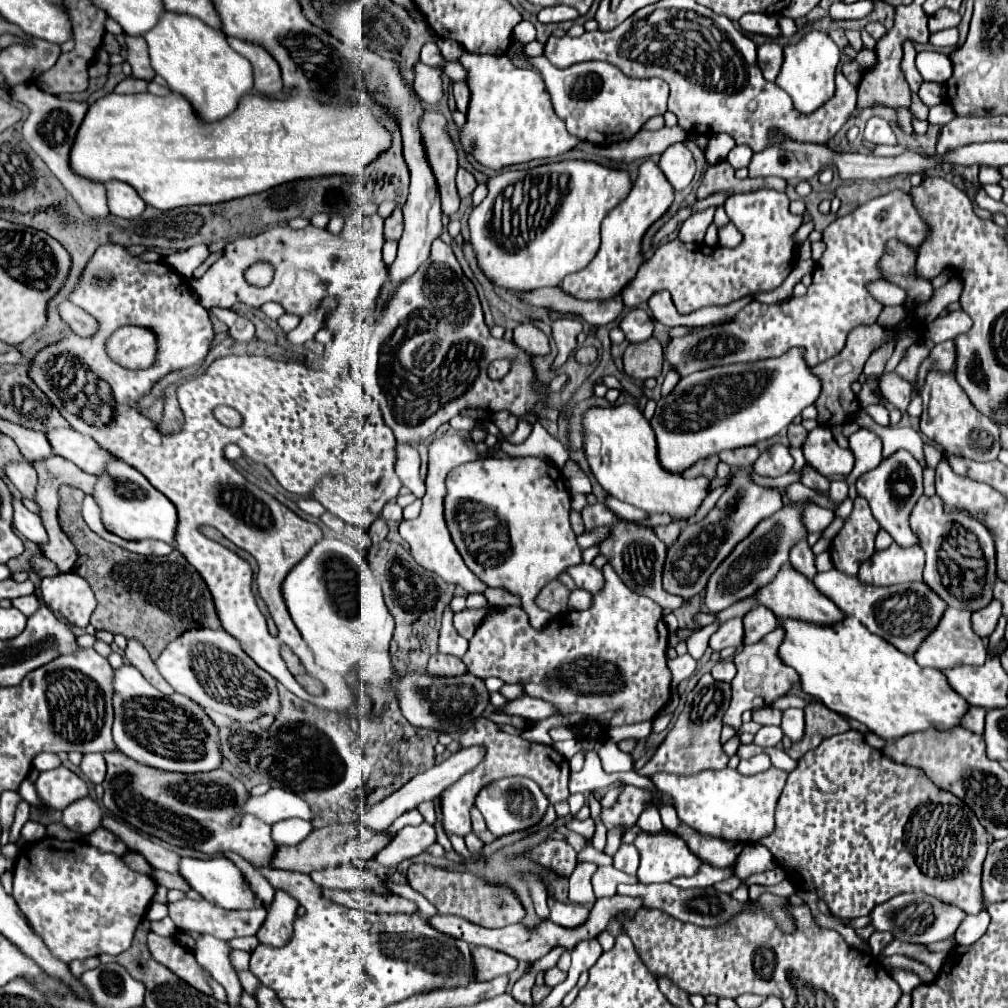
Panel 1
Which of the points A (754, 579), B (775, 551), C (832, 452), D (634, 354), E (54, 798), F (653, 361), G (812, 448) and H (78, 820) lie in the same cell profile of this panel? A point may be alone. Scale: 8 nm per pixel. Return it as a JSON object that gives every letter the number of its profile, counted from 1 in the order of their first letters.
{"A":1,"B":1,"C":2,"D":3,"E":4,"F":3,"G":2,"H":5}

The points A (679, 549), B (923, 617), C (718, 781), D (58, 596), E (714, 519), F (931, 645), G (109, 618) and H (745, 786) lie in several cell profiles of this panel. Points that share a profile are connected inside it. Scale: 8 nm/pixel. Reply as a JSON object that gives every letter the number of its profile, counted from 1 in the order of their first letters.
{"A":1,"B":2,"C":3,"D":4,"E":1,"F":5,"G":6,"H":3}

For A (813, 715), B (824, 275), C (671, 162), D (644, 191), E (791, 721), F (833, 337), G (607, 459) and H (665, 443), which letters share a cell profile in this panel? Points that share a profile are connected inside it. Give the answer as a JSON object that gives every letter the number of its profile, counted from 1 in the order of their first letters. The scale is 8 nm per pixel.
{"A":1,"B":2,"C":3,"D":4,"E":5,"F":2,"G":6,"H":7}

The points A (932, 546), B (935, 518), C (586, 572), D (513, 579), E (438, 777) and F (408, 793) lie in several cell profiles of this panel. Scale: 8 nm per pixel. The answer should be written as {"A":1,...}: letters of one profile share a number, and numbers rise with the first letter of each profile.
{"A":1,"B":1,"C":2,"D":3,"E":4,"F":4}

